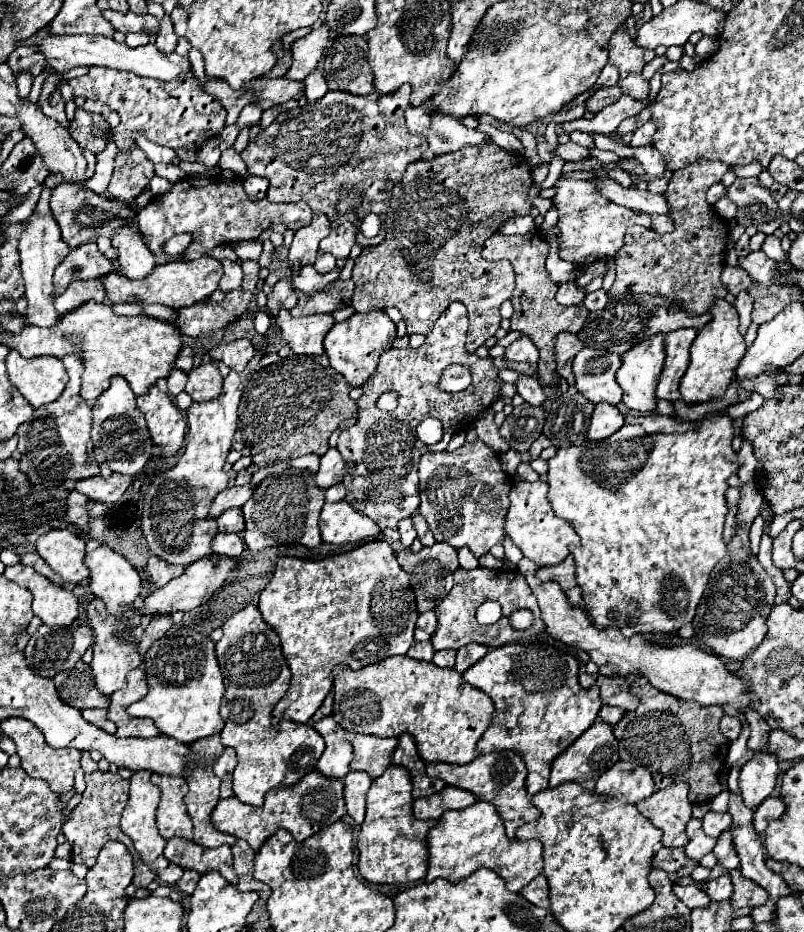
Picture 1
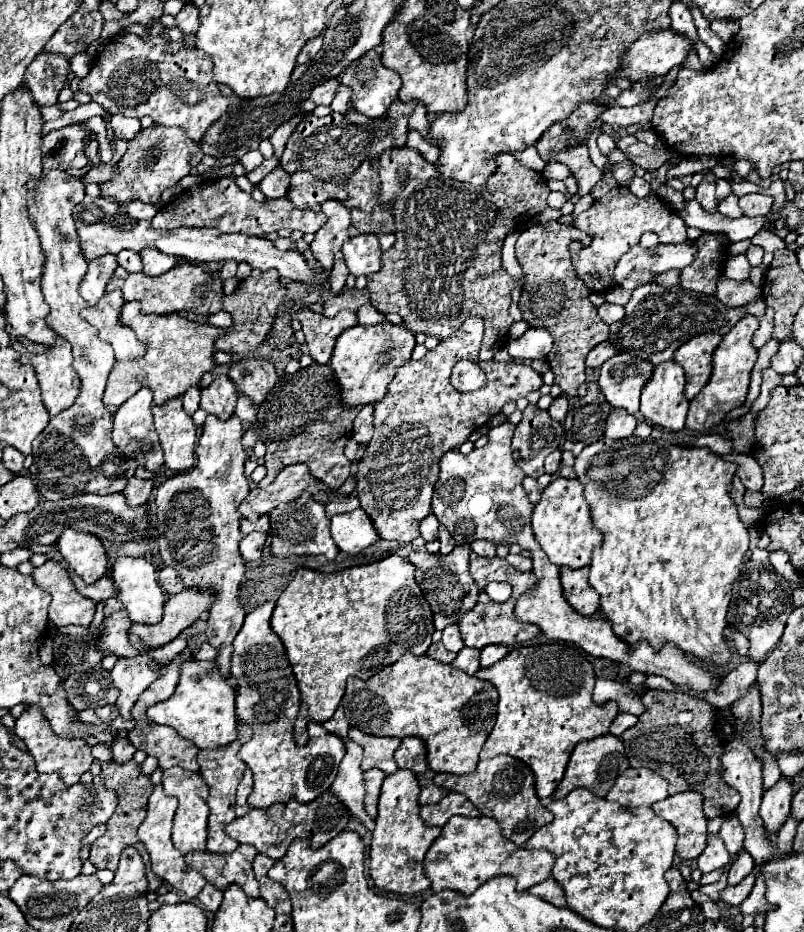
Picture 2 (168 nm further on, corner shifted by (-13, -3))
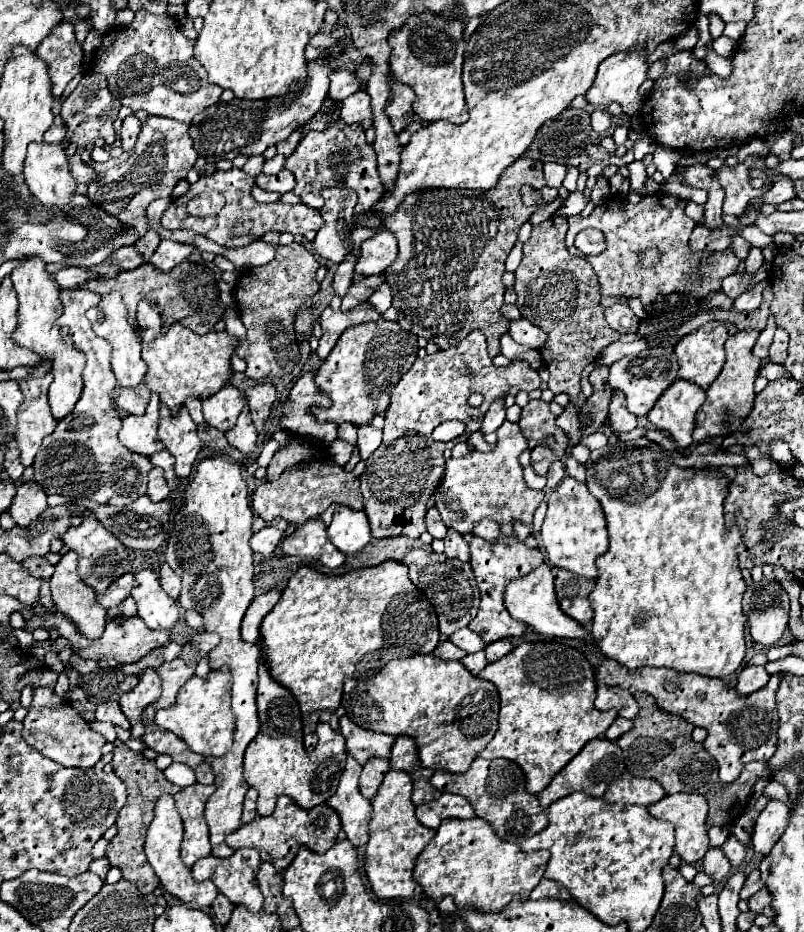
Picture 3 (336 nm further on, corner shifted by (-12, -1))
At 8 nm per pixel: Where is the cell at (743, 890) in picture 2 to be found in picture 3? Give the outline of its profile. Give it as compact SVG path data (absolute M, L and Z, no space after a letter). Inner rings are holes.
M753 869L753 871L749 873L743 889L741 889L741 899L749 899L751 895L755 895L755 893L757 893L759 889L763 889L763 887L765 887L765 883L763 883L763 879L761 879L761 873L759 873L757 869Z

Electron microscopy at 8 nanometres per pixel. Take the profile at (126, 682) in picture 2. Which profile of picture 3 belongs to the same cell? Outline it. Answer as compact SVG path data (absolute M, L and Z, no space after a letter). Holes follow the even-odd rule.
M145 669L145 673L141 673L141 677L139 677L139 685L119 699L121 711L129 719L131 735L135 739L141 739L141 735L145 733L145 727L141 723L143 709L147 705L155 703L159 699L159 693L161 693L161 679L159 679L159 675L155 673L155 669Z

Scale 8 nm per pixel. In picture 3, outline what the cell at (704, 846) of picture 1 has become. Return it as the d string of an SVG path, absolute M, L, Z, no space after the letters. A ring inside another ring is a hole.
M711 847L703 859L703 871L717 883L725 881L729 871L731 871L731 863L727 861L727 857L723 855L723 851L719 847Z

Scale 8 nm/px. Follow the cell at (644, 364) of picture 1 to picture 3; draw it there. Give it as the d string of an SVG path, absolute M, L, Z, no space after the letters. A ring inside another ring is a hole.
M677 379L669 389L667 393L661 395L661 399L655 403L655 407L649 411L647 419L661 431L667 431L681 449L687 449L691 443L693 443L693 429L695 429L695 413L697 409L703 405L705 401L705 391L699 389L697 385L693 385L691 381L683 381L683 379Z

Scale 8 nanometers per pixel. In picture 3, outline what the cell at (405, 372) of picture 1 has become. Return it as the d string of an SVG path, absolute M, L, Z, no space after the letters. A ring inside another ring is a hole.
M471 331L459 345L417 359L413 367L401 377L391 391L391 405L385 411L383 443L367 459L367 467L361 479L361 493L365 501L365 513L371 523L373 537L407 535L417 539L425 531L427 501L433 495L443 471L443 451L453 449L457 443L467 441L471 433L481 429L483 417L489 405L513 385L523 391L539 389L539 375L527 361L515 361L507 367L495 367L487 355L487 343L481 331ZM471 393L483 393L485 401L473 409L467 399ZM449 419L459 419L467 425L467 431L449 443L439 443L431 437L433 429Z

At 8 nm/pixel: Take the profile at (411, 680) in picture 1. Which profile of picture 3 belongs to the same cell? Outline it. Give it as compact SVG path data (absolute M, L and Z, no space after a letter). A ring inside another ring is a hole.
M413 655L407 659L389 661L385 669L369 681L347 679L341 705L345 707L347 717L363 729L413 737L417 747L421 747L417 753L423 767L433 771L443 769L449 773L463 773L495 735L499 695L493 683L471 675L461 661L443 661L435 655Z

